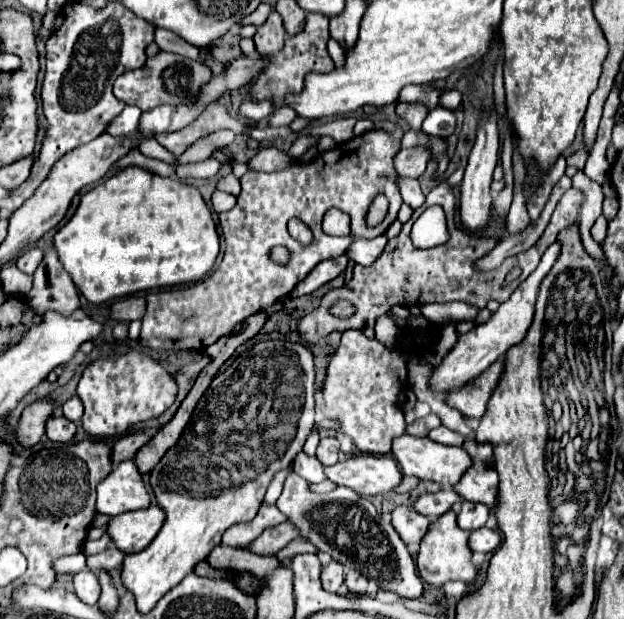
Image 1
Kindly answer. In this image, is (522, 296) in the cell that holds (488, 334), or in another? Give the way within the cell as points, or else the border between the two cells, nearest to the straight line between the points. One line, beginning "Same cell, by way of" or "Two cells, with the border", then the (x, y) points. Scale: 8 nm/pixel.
Same cell, by way of (509, 319)

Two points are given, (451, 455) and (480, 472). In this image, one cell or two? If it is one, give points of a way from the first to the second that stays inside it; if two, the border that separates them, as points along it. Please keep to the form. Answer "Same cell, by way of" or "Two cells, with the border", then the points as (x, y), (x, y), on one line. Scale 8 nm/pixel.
Two cells, with the border (428, 437), (439, 443), (463, 446), (472, 459), (472, 465), (462, 474), (460, 481), (453, 488)

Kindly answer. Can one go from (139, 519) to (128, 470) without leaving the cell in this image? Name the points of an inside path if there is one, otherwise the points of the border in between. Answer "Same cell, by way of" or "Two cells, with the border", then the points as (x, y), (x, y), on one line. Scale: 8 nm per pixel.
Two cells, with the border (110, 518), (115, 518), (120, 514), (124, 514), (124, 512), (131, 512), (132, 510), (141, 510), (144, 508), (148, 508), (148, 506), (151, 505)

